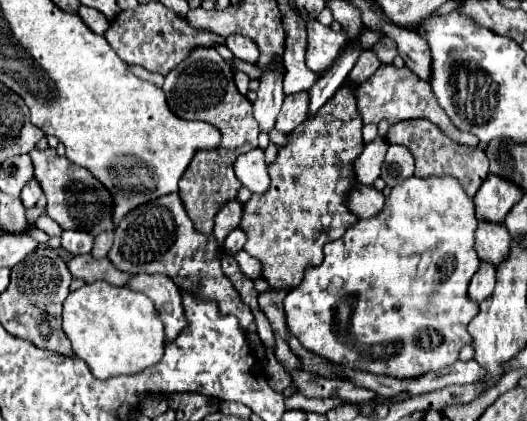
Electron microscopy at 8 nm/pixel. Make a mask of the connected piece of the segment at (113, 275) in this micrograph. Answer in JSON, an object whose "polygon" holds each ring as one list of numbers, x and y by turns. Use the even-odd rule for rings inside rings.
{"polygon":[[90,254,72,256,68,260,68,270,70,270,70,274,74,278,86,280,88,284,96,282,96,280,106,280,106,282,110,282,114,286,124,286,130,280,130,274,124,274,118,268,114,268,108,258,96,260]]}

